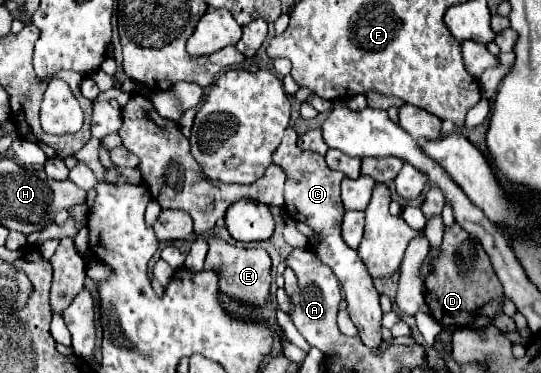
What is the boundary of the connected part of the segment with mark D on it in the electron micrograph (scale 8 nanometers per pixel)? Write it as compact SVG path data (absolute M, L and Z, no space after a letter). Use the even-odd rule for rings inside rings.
M458 224L446 228L442 252L432 262L432 270L424 282L426 304L430 306L432 316L444 328L468 326L478 308L502 296L500 280L496 280L494 274L496 272L492 272L492 264L488 264L488 256L484 256L484 250L480 248L480 244L476 244L476 240L472 240L472 236L468 236L468 232L464 232Z

